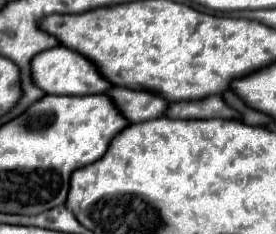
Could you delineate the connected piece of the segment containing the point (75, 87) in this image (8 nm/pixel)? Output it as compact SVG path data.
M57 46L51 50L45 50L37 54L31 62L33 66L33 80L37 86L41 86L47 94L69 94L69 96L85 96L85 94L105 94L107 90L113 88L109 80L101 76L95 64L81 56L75 50L69 50L65 46Z

